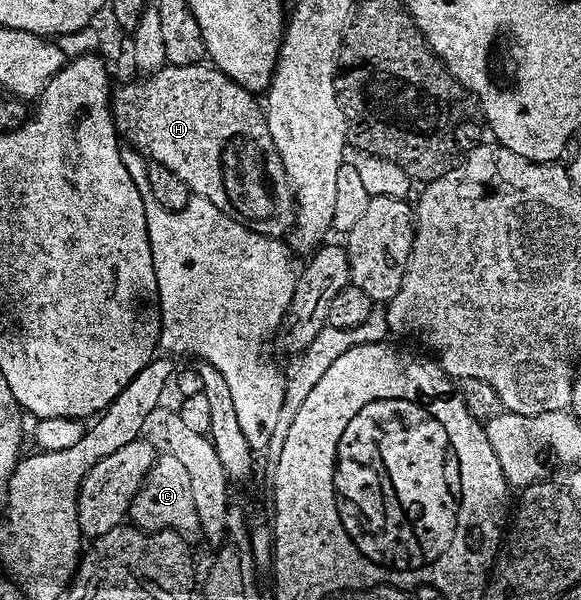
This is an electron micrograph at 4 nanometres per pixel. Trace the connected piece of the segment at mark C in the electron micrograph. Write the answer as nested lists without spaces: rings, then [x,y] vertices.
[[[172,453],[156,458],[151,471],[143,479],[141,486],[129,504],[128,520],[142,531],[170,529],[179,534],[186,542],[193,543],[201,533],[199,515],[195,511],[195,502],[191,500],[191,479],[183,463]]]

